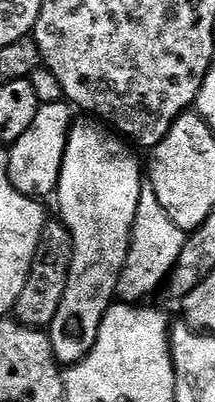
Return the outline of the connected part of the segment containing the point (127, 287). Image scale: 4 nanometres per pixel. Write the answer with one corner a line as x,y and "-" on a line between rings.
144,187
139,196
139,210
135,226
131,232
131,250
119,280
118,296
122,297
147,297
159,284
166,282
171,276
171,268
177,263
185,244
185,235
165,215
165,207
157,199
155,192

